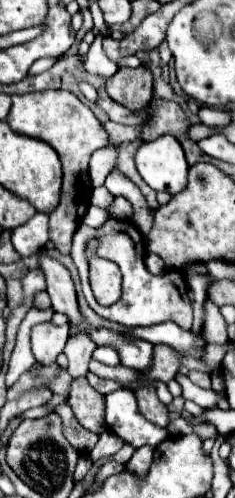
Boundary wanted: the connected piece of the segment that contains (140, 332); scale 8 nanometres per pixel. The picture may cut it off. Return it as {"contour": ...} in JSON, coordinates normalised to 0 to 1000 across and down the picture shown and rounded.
{"contour":[[[681,649],[664,657],[570,657],[536,669],[553,681],[604,681],[630,689],[706,689],[757,705],[800,705],[817,693],[868,693],[860,673],[817,673],[809,665],[766,661],[749,649]]]}

